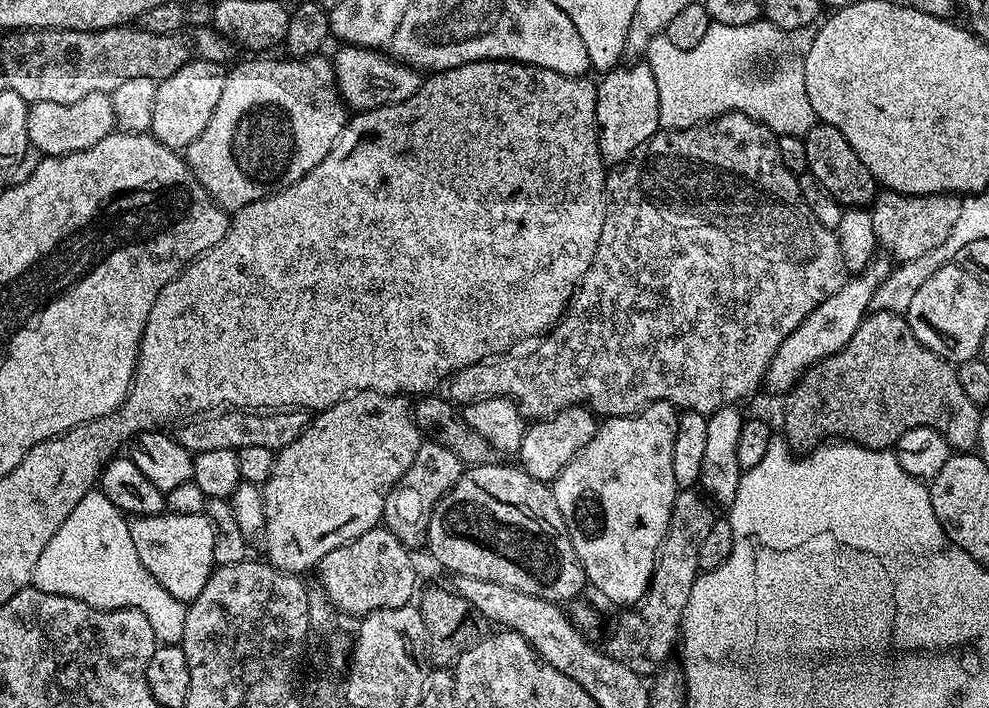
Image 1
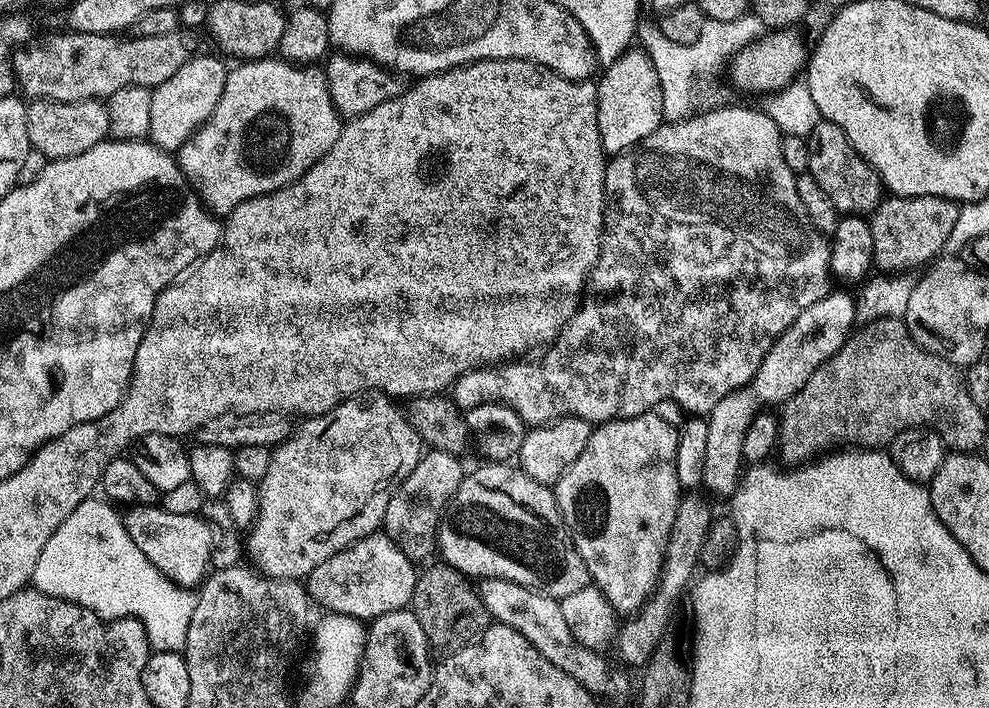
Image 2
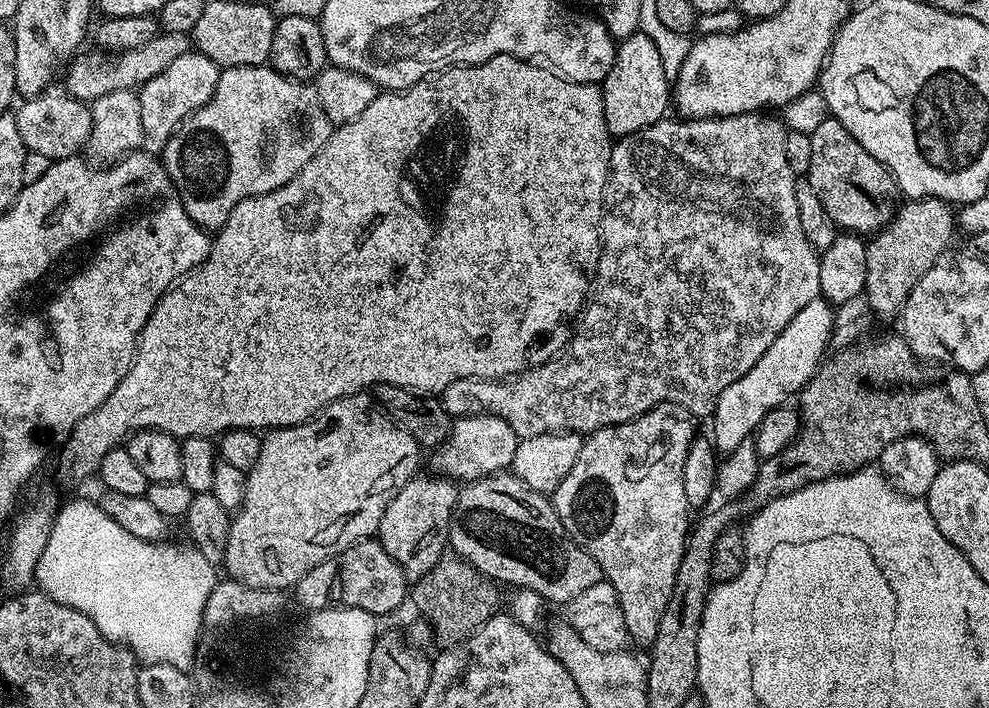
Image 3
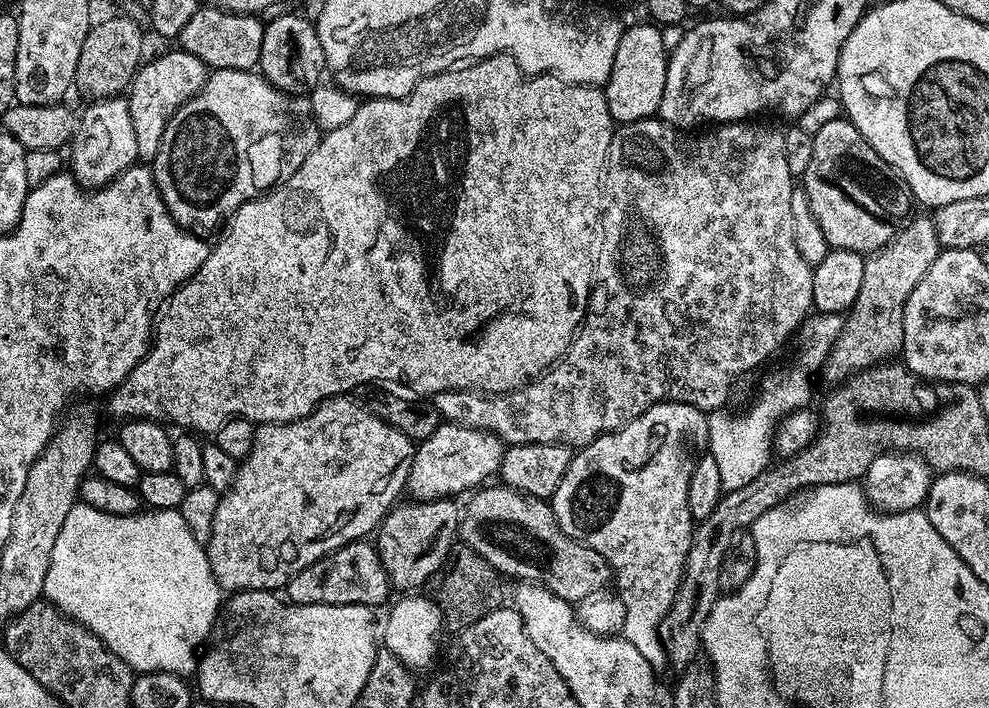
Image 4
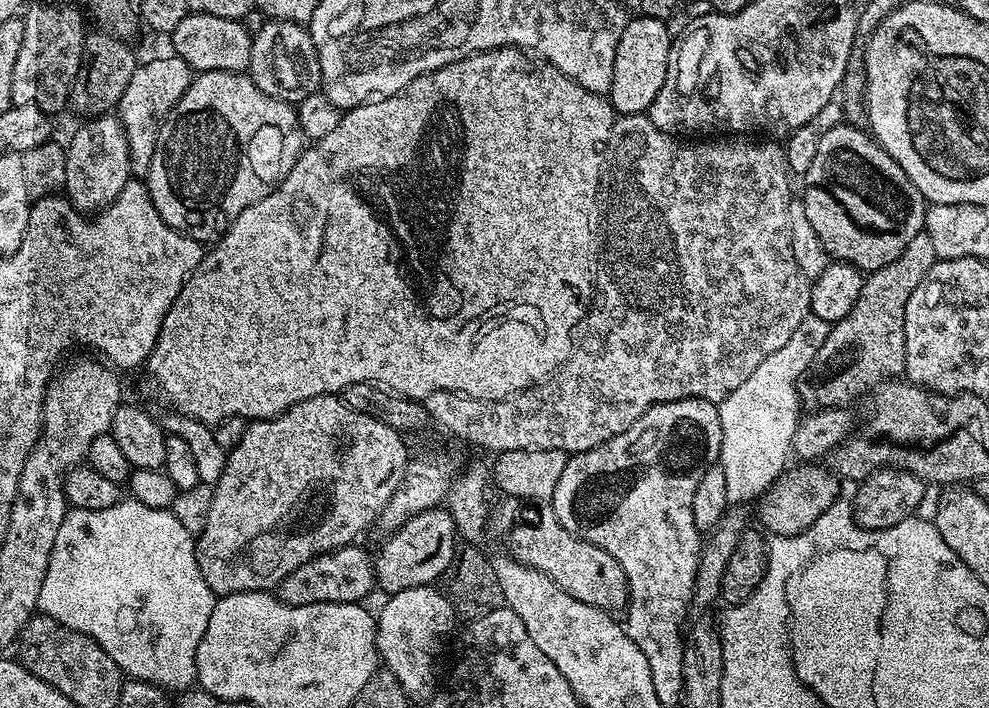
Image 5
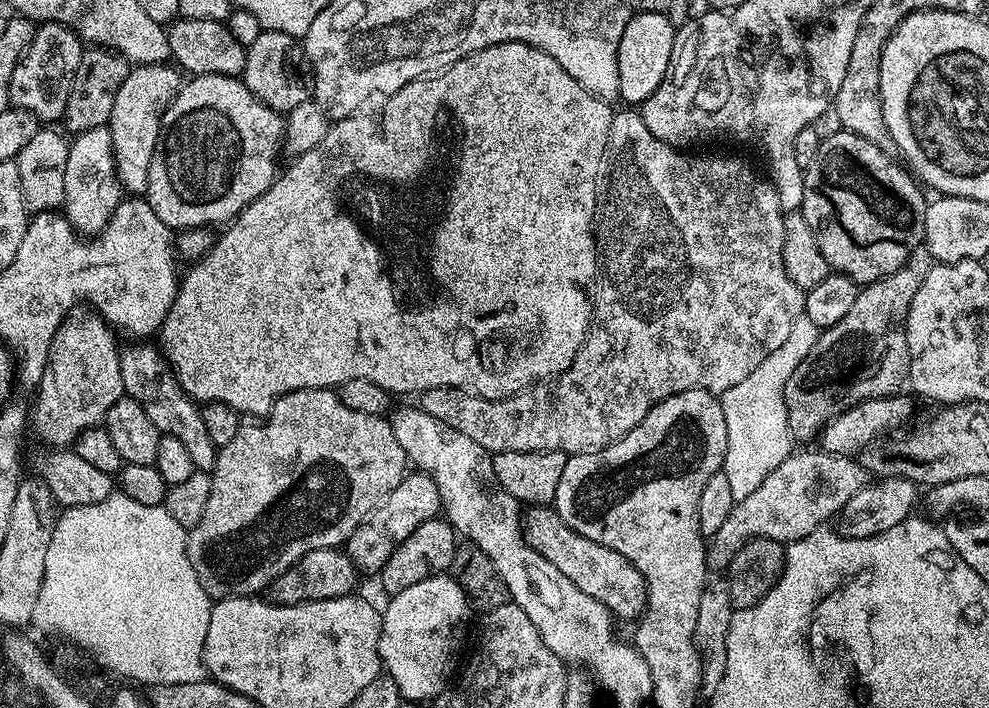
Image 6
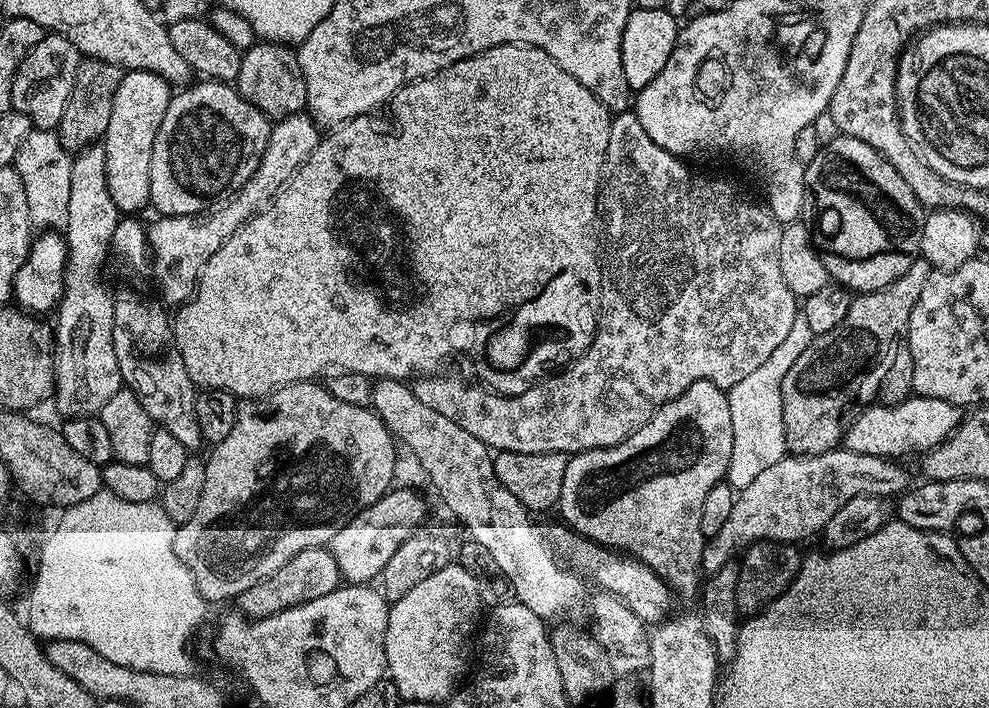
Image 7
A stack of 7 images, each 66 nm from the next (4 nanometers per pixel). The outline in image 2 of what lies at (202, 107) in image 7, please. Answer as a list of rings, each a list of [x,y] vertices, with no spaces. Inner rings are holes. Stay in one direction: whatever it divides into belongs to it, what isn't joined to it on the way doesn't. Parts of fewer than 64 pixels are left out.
[[[283,58],[237,63],[229,71],[214,114],[180,147],[178,163],[200,203],[217,217],[227,217],[242,202],[276,192],[298,179],[338,142],[342,117],[328,93],[328,80],[316,66],[297,66]]]

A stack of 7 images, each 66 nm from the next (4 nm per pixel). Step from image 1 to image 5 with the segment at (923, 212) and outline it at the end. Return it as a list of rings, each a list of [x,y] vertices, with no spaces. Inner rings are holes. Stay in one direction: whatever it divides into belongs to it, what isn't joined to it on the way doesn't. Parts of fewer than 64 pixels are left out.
[[[923,231],[911,239],[906,250],[902,250],[894,262],[865,275],[858,302],[854,302],[846,318],[829,327],[826,342],[822,342],[818,354],[814,354],[810,366],[806,366],[800,375],[797,394],[801,405],[812,404],[808,406],[817,409],[848,406],[851,400],[867,397],[873,388],[903,373],[906,302],[910,302],[910,294],[918,290],[918,282],[926,278],[936,261],[934,246],[928,233]]]

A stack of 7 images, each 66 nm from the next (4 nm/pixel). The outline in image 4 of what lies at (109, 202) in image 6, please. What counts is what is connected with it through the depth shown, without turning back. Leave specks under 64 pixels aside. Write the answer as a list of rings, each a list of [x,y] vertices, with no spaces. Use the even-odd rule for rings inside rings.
[[[123,95],[93,100],[87,106],[89,108],[78,116],[78,123],[70,141],[70,149],[72,148],[70,174],[80,187],[91,190],[105,188],[114,177],[137,163],[138,146],[130,119],[130,106]]]

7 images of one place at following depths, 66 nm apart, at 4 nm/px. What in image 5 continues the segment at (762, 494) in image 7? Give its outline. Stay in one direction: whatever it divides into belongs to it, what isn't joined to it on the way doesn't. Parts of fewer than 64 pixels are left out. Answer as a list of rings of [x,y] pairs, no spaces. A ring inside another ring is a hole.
[[[804,462],[800,468],[792,468],[781,475],[762,496],[759,497],[760,520],[763,527],[775,536],[793,536],[809,528],[812,523],[841,495],[841,481],[827,467],[819,468],[816,462]]]

